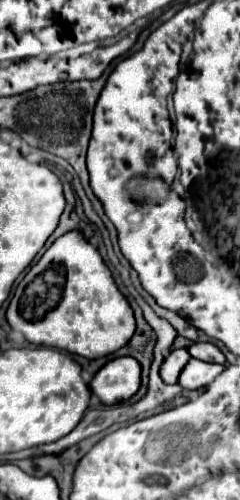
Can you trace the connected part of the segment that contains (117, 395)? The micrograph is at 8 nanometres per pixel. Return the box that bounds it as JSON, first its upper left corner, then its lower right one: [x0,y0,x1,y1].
[90,357,140,405]

